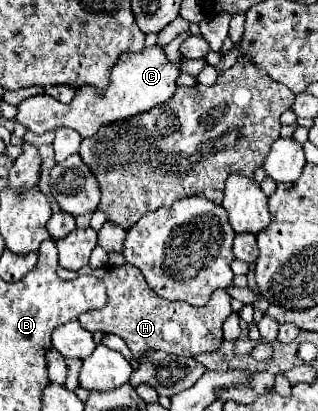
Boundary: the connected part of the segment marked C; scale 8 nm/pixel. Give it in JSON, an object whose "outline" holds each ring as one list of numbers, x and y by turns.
{"outline":[[152,46,142,52,126,52,118,58,116,66,112,66,110,84,106,90,98,92,88,86,82,86,76,90,76,96,70,104,62,104,52,96,38,94,38,96,26,98,18,106,16,120,28,130,32,130,34,134,44,134,48,130,56,130,64,126,64,128,76,130,82,138,90,138,98,132,100,126,114,124,120,120,130,120,142,112,148,112,158,104,168,102,168,98,172,98,176,90,178,76,180,76,178,66,166,60,166,54,160,46]]}

